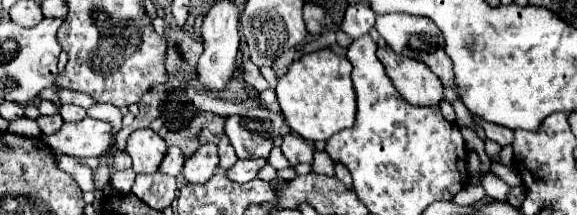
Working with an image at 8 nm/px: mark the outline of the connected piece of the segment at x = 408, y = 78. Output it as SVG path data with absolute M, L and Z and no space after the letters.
M384 41L378 43L378 59L408 103L436 107L442 101L442 83L424 63L394 53Z

